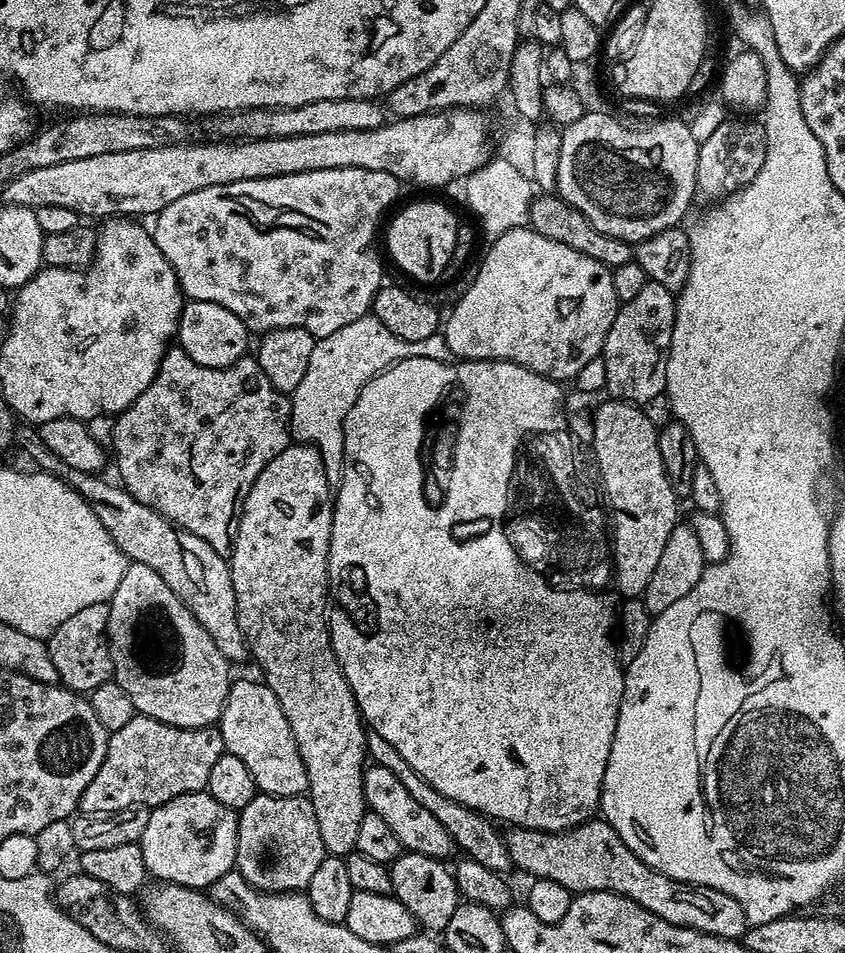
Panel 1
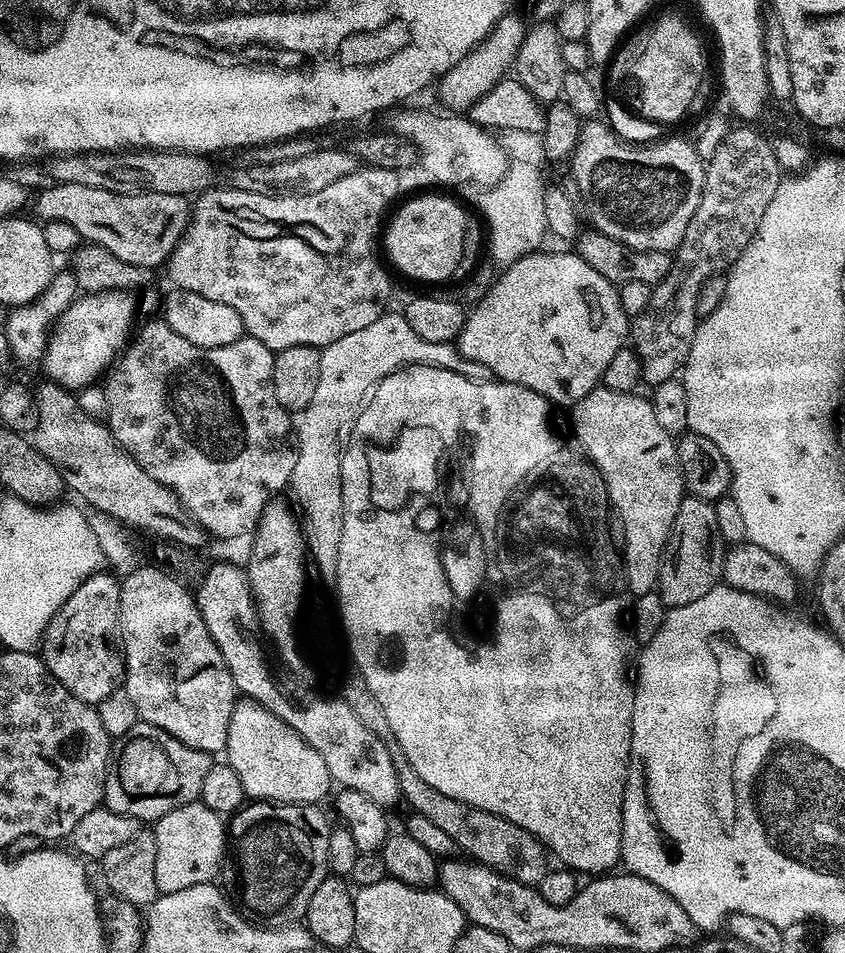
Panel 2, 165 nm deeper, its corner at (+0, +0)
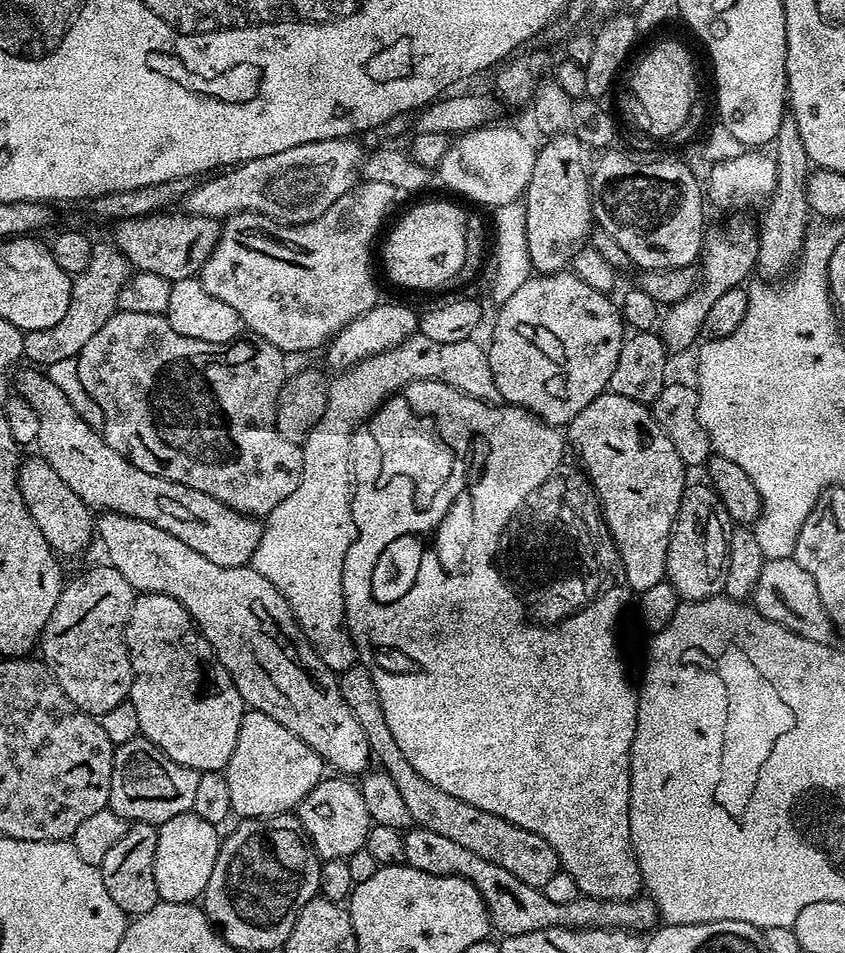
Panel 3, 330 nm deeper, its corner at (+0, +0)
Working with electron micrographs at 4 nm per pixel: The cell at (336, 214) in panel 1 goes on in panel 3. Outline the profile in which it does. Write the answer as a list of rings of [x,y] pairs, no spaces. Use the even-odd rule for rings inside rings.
[[[364,180],[351,192],[342,194],[321,219],[311,220],[309,224],[282,224],[257,212],[240,212],[227,217],[221,223],[218,242],[201,266],[198,278],[214,298],[222,298],[222,302],[238,310],[243,327],[247,331],[249,328],[252,336],[274,342],[274,346],[286,354],[323,349],[347,324],[378,303],[376,280],[372,277],[372,243],[376,235],[377,240],[381,235],[384,219],[391,214],[396,196],[398,190],[390,186],[390,182]]]

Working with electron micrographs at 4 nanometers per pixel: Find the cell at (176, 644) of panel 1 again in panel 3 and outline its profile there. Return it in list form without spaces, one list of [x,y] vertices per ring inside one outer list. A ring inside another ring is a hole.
[[[141,592],[133,599],[124,638],[132,659],[130,700],[138,712],[139,735],[198,773],[227,769],[246,705],[191,614],[166,594]]]

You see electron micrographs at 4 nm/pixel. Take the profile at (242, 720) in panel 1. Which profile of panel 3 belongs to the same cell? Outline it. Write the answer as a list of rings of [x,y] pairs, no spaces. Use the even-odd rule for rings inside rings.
[[[245,711],[242,726],[238,730],[238,742],[234,742],[234,754],[230,754],[230,762],[226,769],[232,811],[240,818],[255,818],[257,816],[277,816],[283,812],[299,809],[300,803],[310,794],[326,776],[326,761],[302,742],[286,726],[274,722],[270,714]]]

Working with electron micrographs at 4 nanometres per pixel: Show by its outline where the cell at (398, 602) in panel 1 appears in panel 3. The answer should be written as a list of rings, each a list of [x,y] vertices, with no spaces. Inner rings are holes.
[[[416,380],[413,384],[408,384],[401,388],[400,391],[395,392],[389,396],[366,421],[366,429],[357,430],[352,433],[352,517],[356,523],[356,543],[350,546],[350,550],[346,554],[346,562],[342,566],[342,594],[344,595],[344,622],[348,629],[349,636],[352,637],[352,647],[355,648],[359,663],[363,664],[365,668],[370,669],[370,678],[374,678],[374,686],[380,692],[380,701],[382,702],[382,714],[386,714],[386,726],[390,726],[390,734],[394,734],[394,742],[398,742],[398,750],[402,750],[402,754],[406,754],[407,760],[410,761],[410,766],[414,766],[414,770],[418,770],[418,774],[422,774],[422,778],[426,778],[426,782],[431,782],[434,786],[438,786],[438,790],[446,790],[446,794],[450,794],[453,798],[462,798],[462,802],[470,802],[470,806],[478,806],[478,810],[486,810],[490,814],[498,814],[498,818],[506,818],[506,822],[514,822],[514,826],[522,826],[522,830],[530,830],[530,834],[538,834],[538,838],[546,838],[546,842],[550,842],[550,846],[554,846],[554,854],[558,854],[560,859],[560,866],[563,871],[568,872],[574,878],[574,882],[578,882],[581,893],[585,897],[595,898],[597,900],[631,900],[633,896],[639,896],[642,892],[642,881],[640,877],[639,864],[636,861],[635,850],[632,849],[631,834],[630,834],[630,818],[628,817],[628,807],[630,806],[630,792],[631,792],[631,744],[634,742],[634,734],[636,728],[636,708],[637,708],[637,689],[628,681],[628,664],[624,661],[624,656],[620,653],[620,615],[624,612],[624,607],[628,604],[628,596],[630,592],[627,587],[619,586],[620,588],[608,588],[592,605],[581,607],[580,613],[576,615],[576,620],[569,620],[568,624],[564,624],[561,628],[556,628],[556,631],[539,632],[537,629],[528,629],[523,625],[521,602],[517,596],[510,596],[508,588],[504,589],[504,585],[500,584],[500,580],[496,580],[496,572],[492,572],[492,568],[488,568],[488,552],[492,552],[492,540],[496,540],[496,533],[500,532],[502,524],[511,525],[514,517],[520,508],[527,500],[528,495],[534,490],[538,490],[538,486],[542,486],[542,482],[546,482],[555,472],[561,467],[560,459],[564,456],[564,444],[566,440],[563,435],[560,436],[555,427],[539,420],[537,416],[532,413],[524,411],[523,408],[515,406],[501,406],[496,402],[489,402],[486,400],[479,400],[473,396],[467,396],[466,393],[460,392],[454,386],[443,384],[437,380]],[[452,428],[468,428],[468,430],[476,430],[476,440],[468,442],[468,444],[477,444],[479,449],[483,449],[484,454],[488,454],[488,465],[485,467],[484,478],[477,485],[475,490],[476,495],[476,510],[477,510],[477,531],[480,532],[480,552],[476,552],[476,568],[472,568],[472,572],[468,572],[468,576],[460,576],[460,580],[444,580],[444,576],[440,576],[440,564],[436,564],[436,556],[432,556],[432,552],[428,552],[428,548],[424,548],[424,540],[428,540],[428,532],[432,532],[432,528],[436,528],[436,520],[440,520],[440,512],[444,512],[444,508],[448,508],[448,500],[452,500],[452,496],[456,496],[458,490],[448,490],[450,480],[464,480],[464,476],[468,476],[468,466],[464,462],[452,460],[452,456],[460,456],[462,452],[456,452],[454,446],[444,438],[442,430],[452,430]]]

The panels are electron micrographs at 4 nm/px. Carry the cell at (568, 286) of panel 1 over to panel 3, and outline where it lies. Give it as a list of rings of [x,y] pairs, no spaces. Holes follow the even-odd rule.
[[[571,270],[565,272],[550,272],[547,274],[533,275],[532,279],[521,286],[517,292],[509,298],[505,304],[499,305],[496,321],[492,324],[492,341],[487,341],[486,351],[490,370],[494,370],[494,382],[500,391],[500,400],[517,408],[523,408],[524,411],[537,416],[539,420],[553,426],[567,426],[594,398],[598,398],[608,388],[610,374],[614,374],[614,366],[618,363],[618,354],[622,350],[626,339],[626,325],[624,317],[620,315],[620,309],[615,303],[608,301],[609,297],[605,293],[599,292],[593,286],[581,283],[579,277]]]

